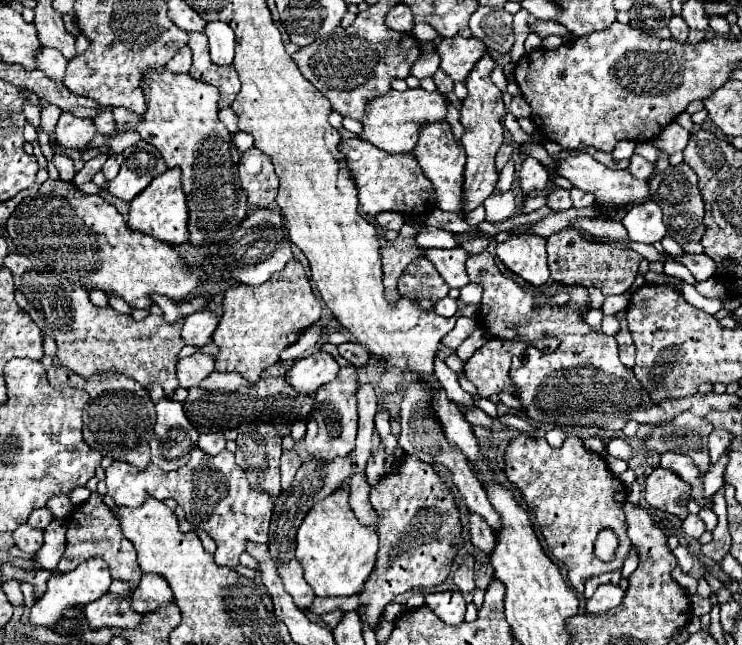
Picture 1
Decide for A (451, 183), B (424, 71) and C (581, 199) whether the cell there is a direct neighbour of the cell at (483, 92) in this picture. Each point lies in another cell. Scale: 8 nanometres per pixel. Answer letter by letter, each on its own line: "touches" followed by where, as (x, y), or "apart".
A: touches (463, 177)
B: apart
C: apart

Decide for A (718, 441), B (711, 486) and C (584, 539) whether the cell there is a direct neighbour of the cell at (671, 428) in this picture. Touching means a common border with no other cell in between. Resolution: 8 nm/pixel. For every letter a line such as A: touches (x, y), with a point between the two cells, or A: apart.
A: touches (708, 447)
B: touches (706, 472)
C: apart

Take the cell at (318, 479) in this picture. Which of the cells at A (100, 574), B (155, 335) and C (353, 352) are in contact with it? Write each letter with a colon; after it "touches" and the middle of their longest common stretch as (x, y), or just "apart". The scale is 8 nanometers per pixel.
A: apart
B: apart
C: apart

